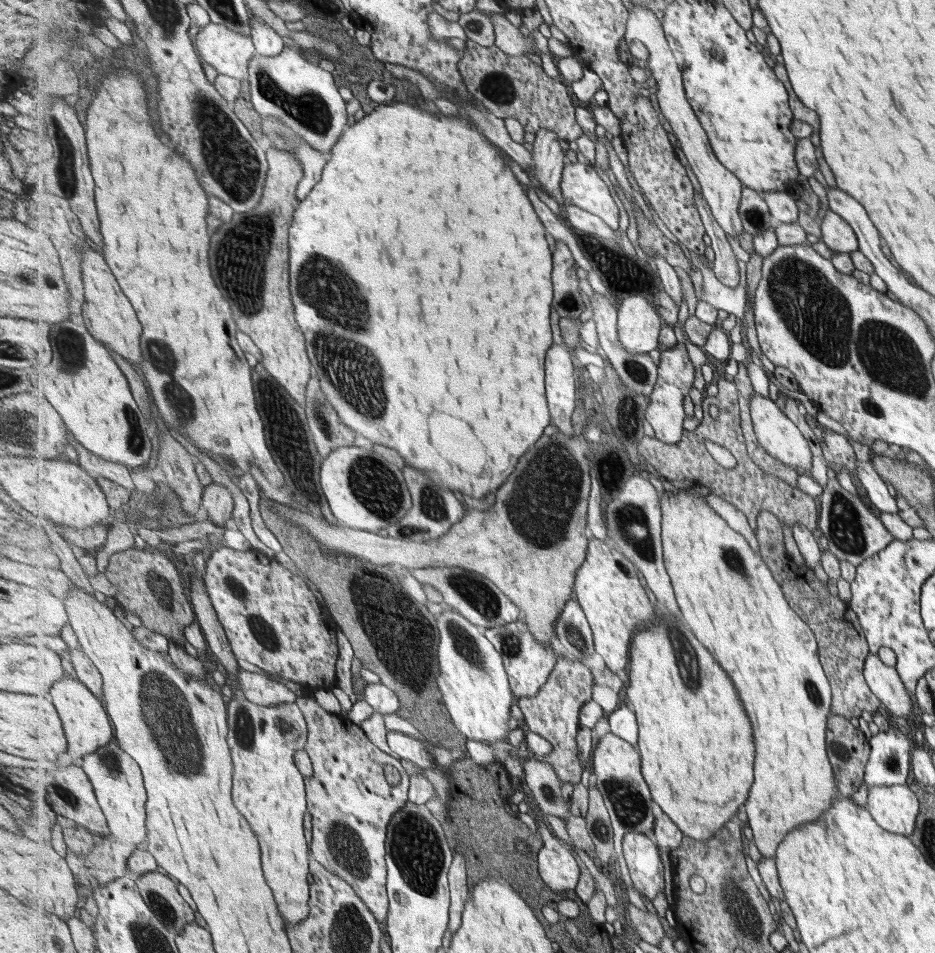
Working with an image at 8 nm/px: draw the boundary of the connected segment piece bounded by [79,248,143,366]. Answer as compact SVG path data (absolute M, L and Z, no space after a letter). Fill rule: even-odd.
M87 248L87 252L83 252L83 260L86 303L83 305L83 316L79 316L79 320L87 322L86 328L89 333L97 341L102 342L107 349L125 356L127 360L131 360L131 364L143 366L143 350L141 350L143 326L141 326L142 322L138 318L134 304L124 290L121 290L117 277L113 276L109 263L101 256L101 252Z

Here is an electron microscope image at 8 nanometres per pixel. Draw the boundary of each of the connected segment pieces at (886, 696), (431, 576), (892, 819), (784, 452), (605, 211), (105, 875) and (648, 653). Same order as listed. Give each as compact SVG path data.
M870 653L867 657L864 675L875 696L879 697L892 716L911 716L911 694L907 692L898 671L879 661L879 654Z
M427 567L410 571L418 582L434 587L445 603L483 630L495 628L497 625L505 626L523 616L522 610L491 579L478 572L461 567Z
M906 784L869 788L866 808L886 832L905 837L914 832L919 806Z
M751 395L751 410L759 442L769 451L769 454L791 466L793 469L801 468L804 474L810 474L813 468L813 452L809 448L807 438L801 434L801 430L795 426L795 422L791 422L785 412L775 404L774 400L769 400L763 395Z
M569 162L565 165L561 186L565 204L595 214L615 232L619 230L621 210L608 180L593 165Z
M115 740L97 752L84 756L82 767L94 784L99 804L107 818L111 835L97 836L94 849L83 856L85 866L93 870L93 878L105 882L123 878L131 873L128 858L147 842L148 792L140 764Z
M658 606L658 618L655 623L642 628L634 635L630 648L629 685L626 688L626 704L636 712L640 726L638 749L642 756L642 773L647 784L650 785L652 800L656 808L665 812L677 824L677 827L687 837L705 842L713 839L737 815L739 808L748 801L751 786L753 786L753 762L755 762L755 742L753 742L753 728L747 716L738 689L734 681L727 674L725 668L715 660L710 649L702 641L695 638L689 625L681 617L668 614L665 609Z

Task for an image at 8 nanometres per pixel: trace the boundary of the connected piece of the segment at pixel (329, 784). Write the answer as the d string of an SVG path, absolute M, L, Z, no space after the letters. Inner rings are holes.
M299 697L296 703L302 708L308 722L306 751L314 764L314 775L306 777L308 812L311 813L313 832L311 854L325 868L351 884L355 892L366 901L379 922L388 920L389 898L387 898L387 864L385 864L385 840L387 828L396 813L410 802L410 776L403 764L393 755L377 748L361 726L353 724L345 716L325 710L313 697ZM391 764L401 776L395 786L387 780L385 766Z

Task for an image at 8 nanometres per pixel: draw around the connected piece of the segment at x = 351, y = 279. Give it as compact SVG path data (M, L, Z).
M396 102L379 106L358 122L347 127L332 148L321 182L305 200L300 201L290 230L291 292L297 310L295 318L307 340L311 340L307 352L315 364L313 376L319 376L323 391L345 424L379 426L381 418L389 440L385 446L399 450L409 466L419 468L452 491L483 498L487 492L493 492L507 482L519 460L542 438L545 428L551 424L545 392L545 356L553 346L551 304L555 288L551 276L553 252L547 242L547 230L535 212L531 198L511 170L507 154L503 156L502 149L463 113L460 116L431 114L411 103Z

